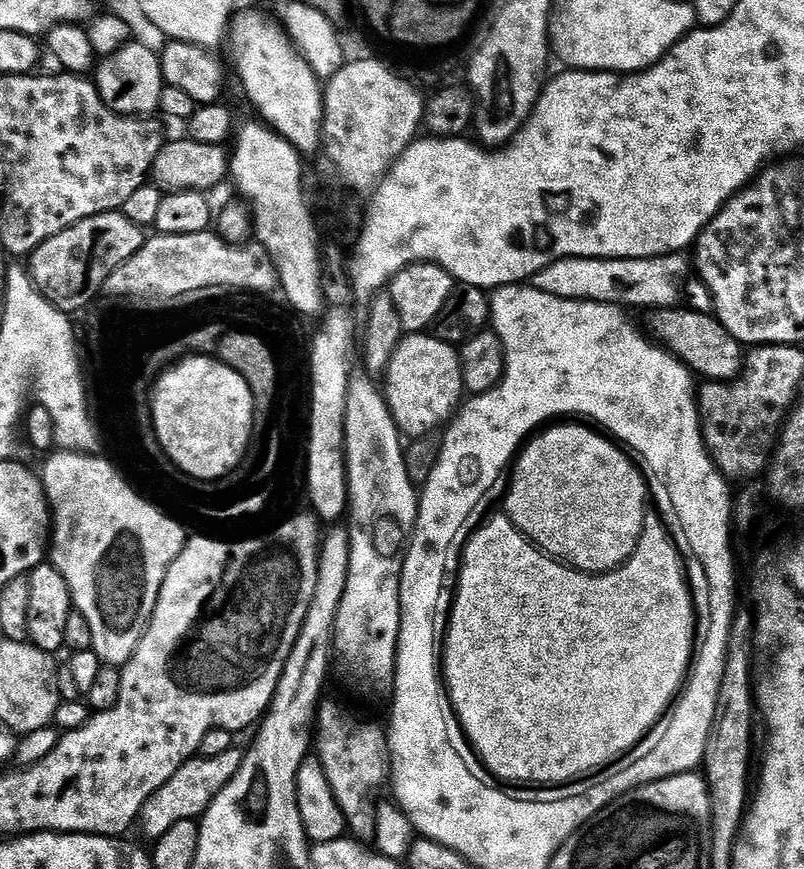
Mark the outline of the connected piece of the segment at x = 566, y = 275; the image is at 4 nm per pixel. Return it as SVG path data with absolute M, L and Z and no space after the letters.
M671 255L653 256L647 260L599 260L585 256L566 256L535 272L530 277L530 284L558 300L594 300L597 304L643 310L675 308L681 300L680 284L676 281L676 268L672 260Z

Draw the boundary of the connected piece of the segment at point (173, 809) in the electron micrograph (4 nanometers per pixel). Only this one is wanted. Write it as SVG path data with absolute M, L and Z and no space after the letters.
M233 746L217 756L200 756L184 763L170 778L170 782L162 785L144 804L138 817L138 828L144 831L145 838L149 842L158 841L166 830L170 830L170 826L203 816L215 796L232 781L234 774L238 774L243 761L244 752Z

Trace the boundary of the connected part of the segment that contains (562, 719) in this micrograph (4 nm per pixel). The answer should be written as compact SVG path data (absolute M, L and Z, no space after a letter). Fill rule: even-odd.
M648 516L648 530L642 530L635 552L614 572L578 572L552 559L547 551L539 552L536 548L539 547L526 539L515 526L499 519L480 528L480 536L468 544L464 580L460 580L460 600L456 600L456 612L452 612L452 632L448 632L447 641L454 646L439 649L444 692L448 696L454 694L454 704L450 702L442 706L442 715L446 718L445 728L450 734L450 746L458 750L466 765L473 763L473 748L480 755L481 762L500 779L500 791L522 800L528 796L533 800L540 799L544 788L548 784L556 784L556 780L572 780L572 776L590 774L590 769L596 768L596 764L604 764L604 760L617 757L620 748L628 748L628 744L640 736L640 728L644 728L644 732L648 730L648 722L653 718L652 693L656 689L656 682L678 674L685 654L685 608L682 604L666 606L666 600L682 600L690 590L689 581L684 581L686 566L676 562L676 552L668 548L668 540L664 540L664 532L660 531L660 524L656 524L652 516Z

